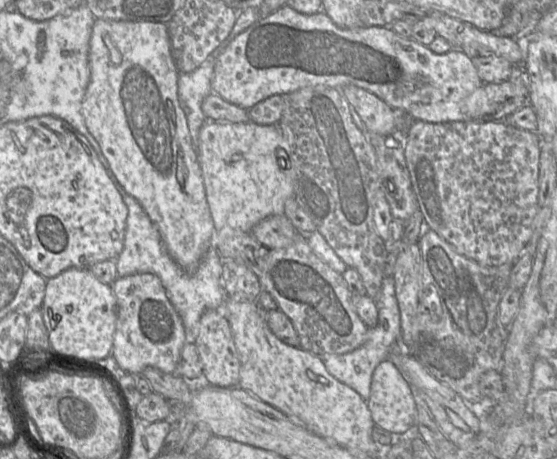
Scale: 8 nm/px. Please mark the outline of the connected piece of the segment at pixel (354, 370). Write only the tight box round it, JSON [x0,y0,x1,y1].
[320,276,400,400]

